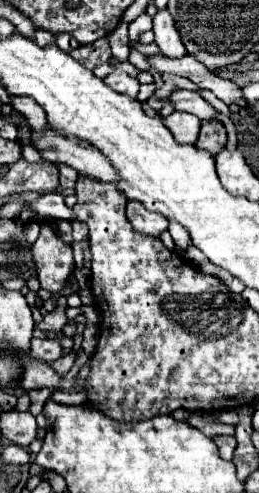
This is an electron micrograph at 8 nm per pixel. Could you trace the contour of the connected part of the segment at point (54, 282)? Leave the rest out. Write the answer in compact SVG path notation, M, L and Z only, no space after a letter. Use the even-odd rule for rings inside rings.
M40 222L40 236L32 246L32 256L40 286L48 292L60 292L74 272L74 256L70 244L62 242L50 222Z

